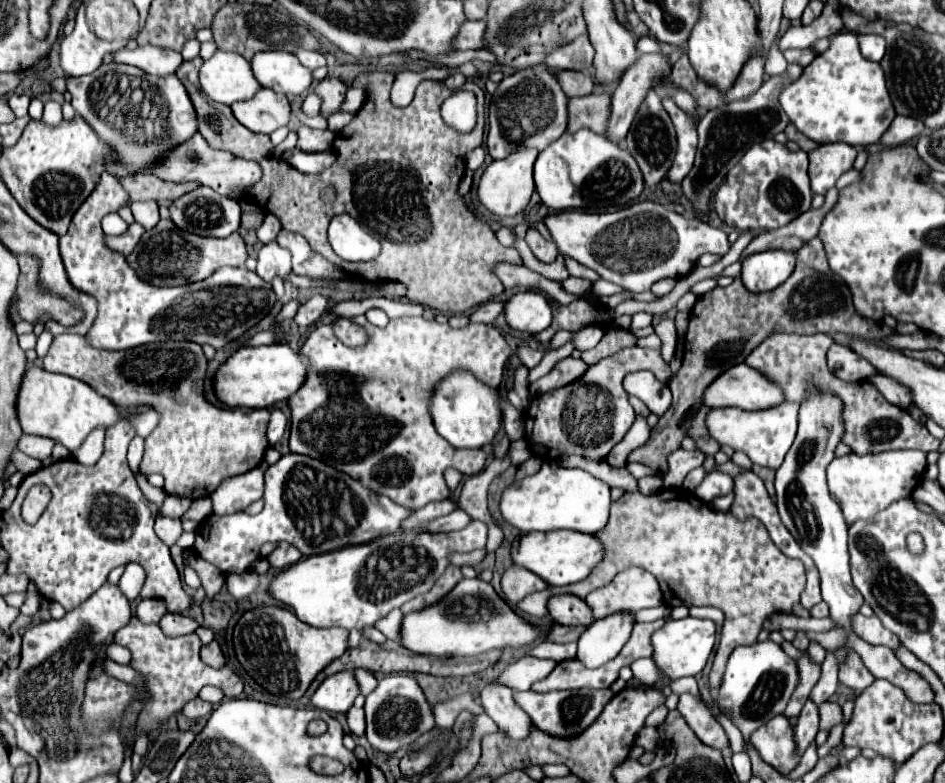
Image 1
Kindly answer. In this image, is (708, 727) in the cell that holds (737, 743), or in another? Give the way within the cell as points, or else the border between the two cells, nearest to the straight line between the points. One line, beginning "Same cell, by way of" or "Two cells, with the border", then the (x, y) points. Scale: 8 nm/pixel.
Two cells, with the border (715, 713), (716, 720), (718, 720), (718, 722), (722, 725), (724, 731), (726, 732), (726, 735), (728, 736), (728, 740), (730, 741), (729, 746)

